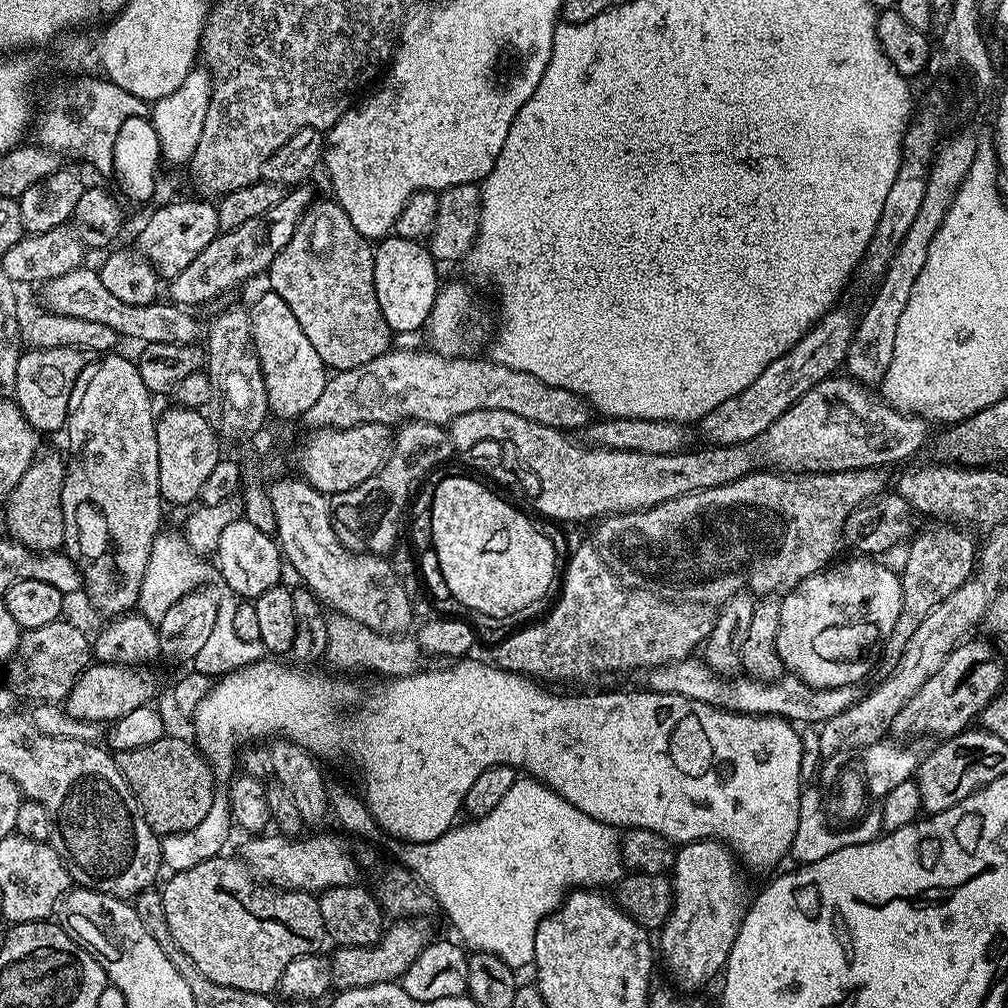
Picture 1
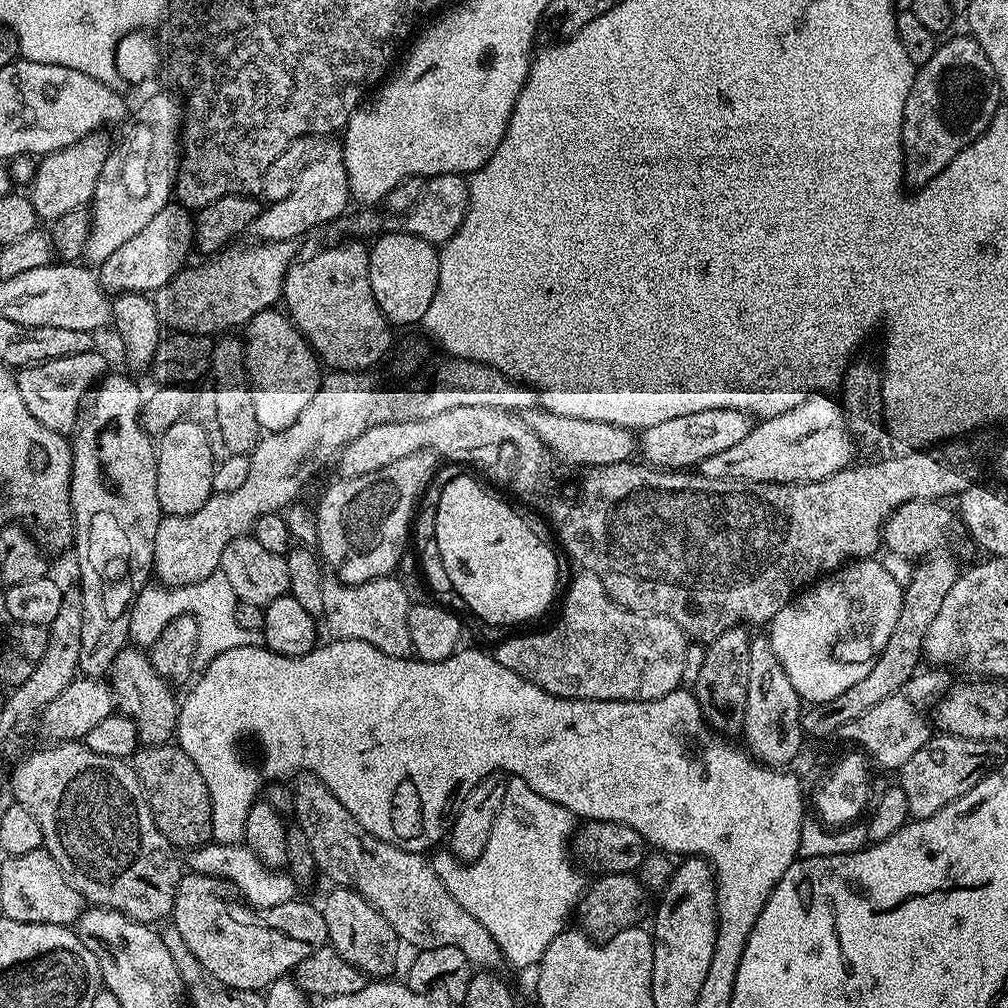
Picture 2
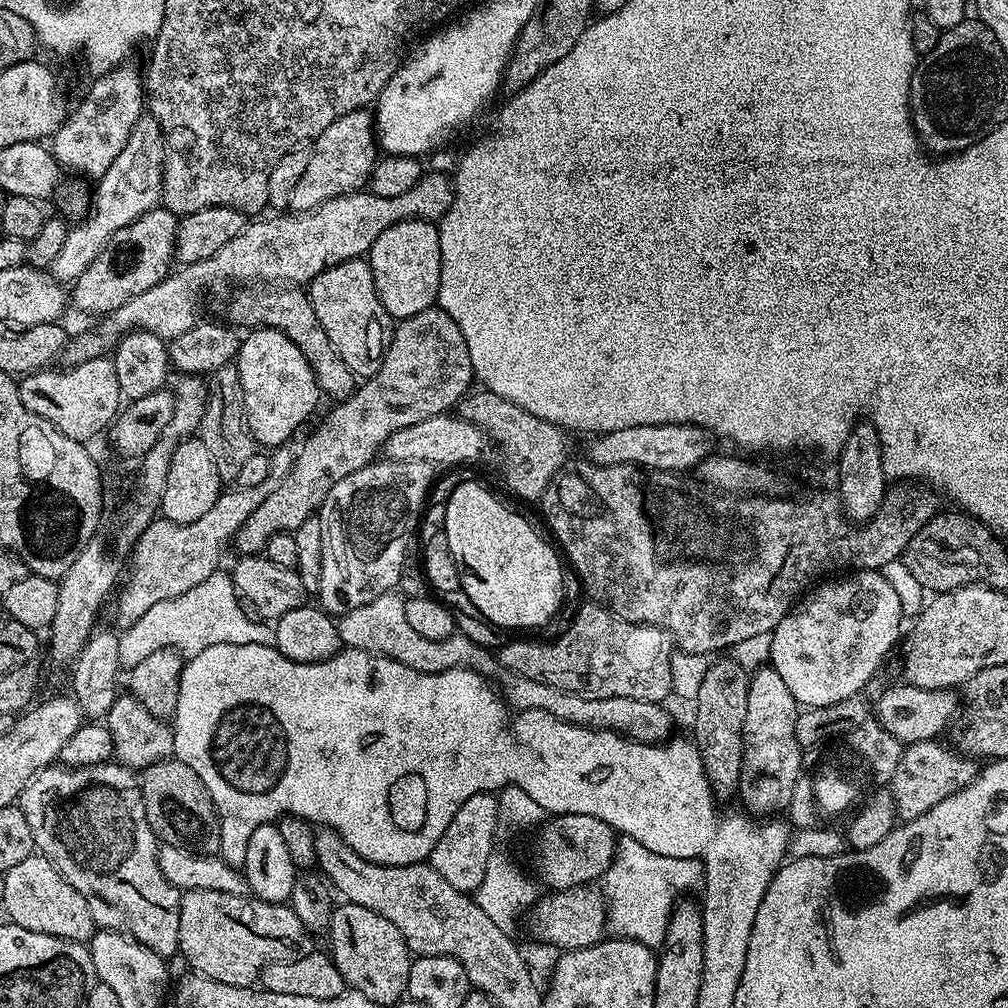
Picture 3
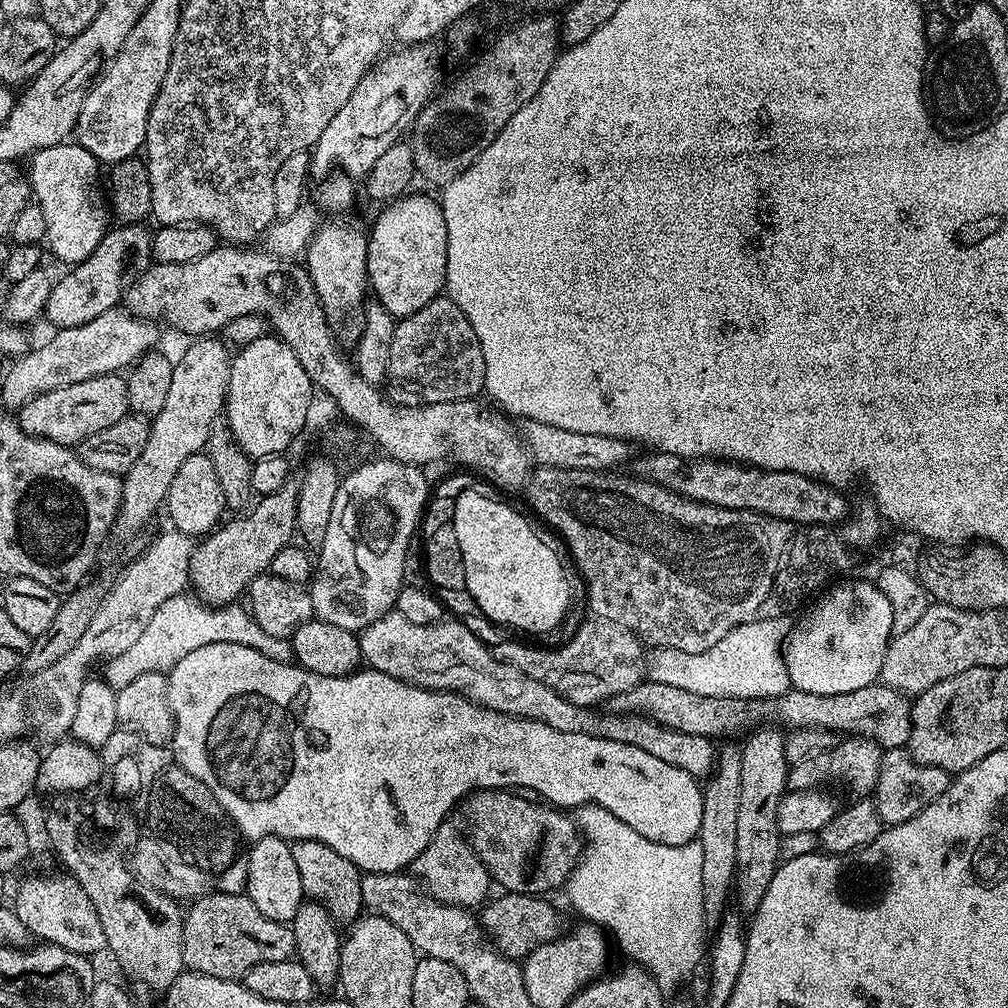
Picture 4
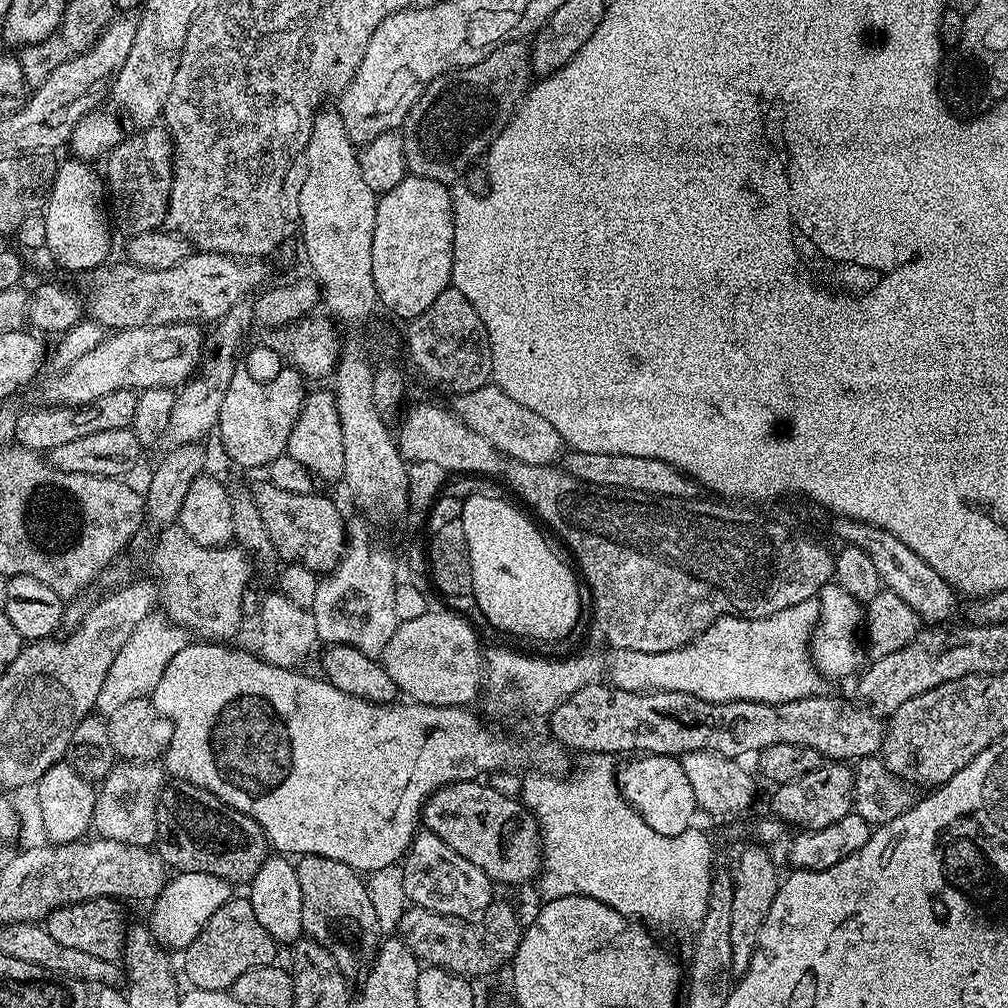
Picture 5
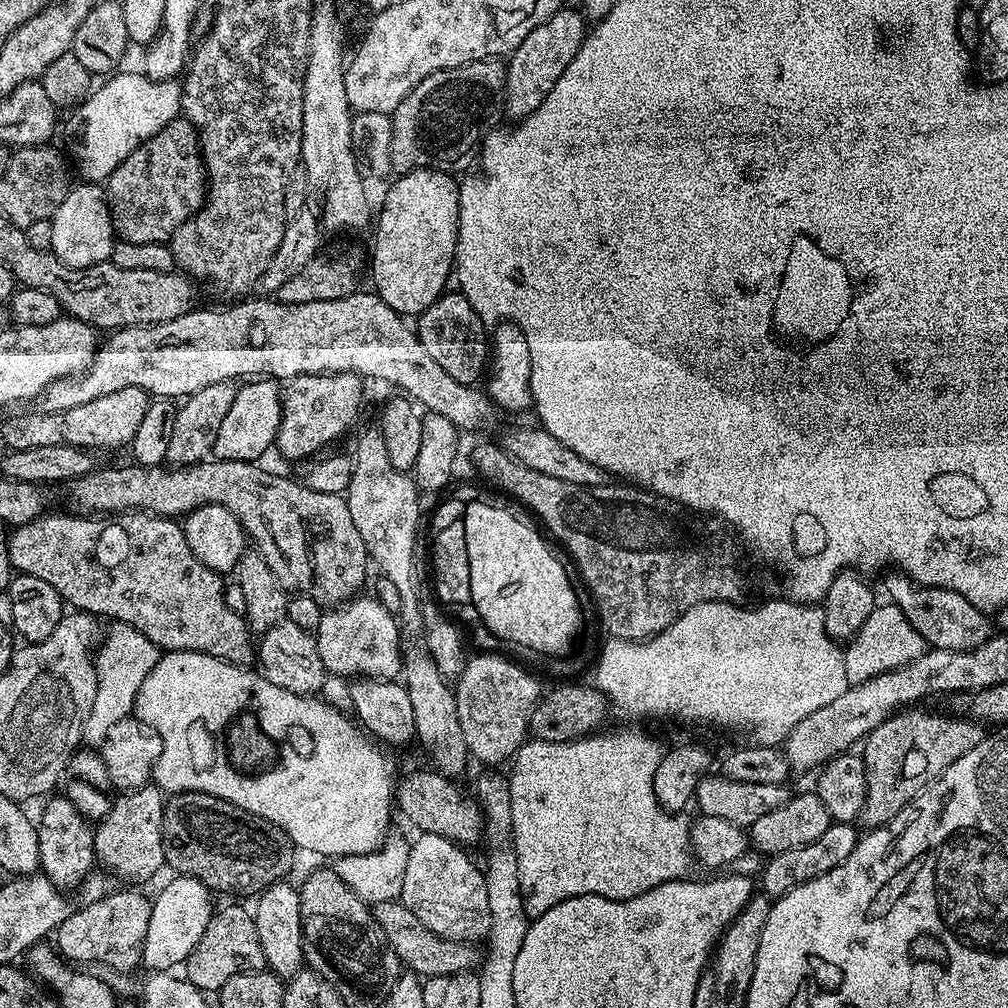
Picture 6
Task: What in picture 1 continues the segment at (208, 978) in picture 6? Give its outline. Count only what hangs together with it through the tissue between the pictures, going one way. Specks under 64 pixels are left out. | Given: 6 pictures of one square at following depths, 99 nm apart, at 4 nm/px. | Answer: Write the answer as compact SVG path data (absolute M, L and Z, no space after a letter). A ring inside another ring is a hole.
M221 854L206 862L198 862L198 866L190 866L190 870L174 872L167 877L169 880L160 892L166 926L170 926L174 942L178 942L190 962L194 962L194 966L198 966L200 973L210 978L210 982L218 982L218 986L230 986L234 990L272 994L277 991L282 970L286 970L289 962L321 951L326 933L320 901L310 892L265 886L252 875L243 860L228 855Z

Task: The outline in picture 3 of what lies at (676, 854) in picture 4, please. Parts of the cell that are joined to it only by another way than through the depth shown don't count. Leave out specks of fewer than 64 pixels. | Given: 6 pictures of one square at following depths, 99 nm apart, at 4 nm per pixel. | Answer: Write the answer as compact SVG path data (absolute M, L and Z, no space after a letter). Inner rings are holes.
M621 839L616 845L616 856L602 877L604 902L608 905L607 931L622 940L640 942L647 948L659 949L666 938L672 910L683 892L701 887L705 879L704 866L694 858L666 858L646 850L642 842Z

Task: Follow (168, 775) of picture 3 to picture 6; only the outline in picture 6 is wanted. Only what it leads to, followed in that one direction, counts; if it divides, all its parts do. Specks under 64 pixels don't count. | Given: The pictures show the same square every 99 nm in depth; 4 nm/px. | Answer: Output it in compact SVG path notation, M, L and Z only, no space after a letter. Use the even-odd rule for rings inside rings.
M178 792L165 799L164 813L162 814L162 842L164 843L164 863L169 869L172 867L176 871L173 873L184 878L197 880L200 885L216 894L219 894L219 892L253 892L253 894L259 894L264 889L269 888L271 884L283 881L287 877L284 875L292 868L293 842L283 830L274 826L274 822L270 822L258 814L250 814L222 798L214 798L210 794L202 794L201 792Z

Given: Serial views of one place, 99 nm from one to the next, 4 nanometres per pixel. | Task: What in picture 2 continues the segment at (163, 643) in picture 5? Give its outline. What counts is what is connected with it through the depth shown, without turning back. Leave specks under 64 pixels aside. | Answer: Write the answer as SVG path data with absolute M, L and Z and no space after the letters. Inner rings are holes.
M222 574L208 576L202 582L186 584L183 588L149 586L142 590L142 594L138 594L134 602L134 610L130 614L128 638L135 647L151 649L158 634L162 634L162 630L166 630L166 626L170 626L174 618L192 616L198 622L198 642L194 664L197 669L203 670L211 660L218 658L218 654L226 654L226 650L234 650L238 646L261 647L261 633L247 632L236 621L236 607L238 607L238 601L234 594L234 586L230 586L230 582L226 582Z

